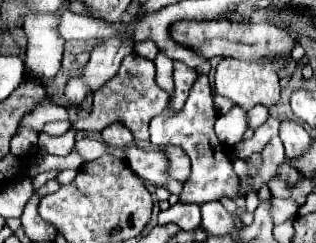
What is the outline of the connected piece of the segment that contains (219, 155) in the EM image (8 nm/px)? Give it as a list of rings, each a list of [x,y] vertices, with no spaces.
[[[201,74],[195,80],[185,106],[179,112],[175,112],[171,106],[167,106],[159,116],[155,116],[151,120],[151,124],[149,124],[151,142],[155,146],[181,146],[185,150],[185,154],[191,158],[191,174],[183,182],[183,192],[179,194],[179,202],[201,206],[209,200],[221,200],[223,196],[227,196],[235,202],[235,206],[239,208],[239,214],[241,214],[247,210],[245,198],[239,194],[239,180],[231,168],[229,152],[227,152],[225,144],[219,142],[219,138],[213,130],[215,118],[217,118],[217,112],[213,106],[209,78],[205,74]]]

